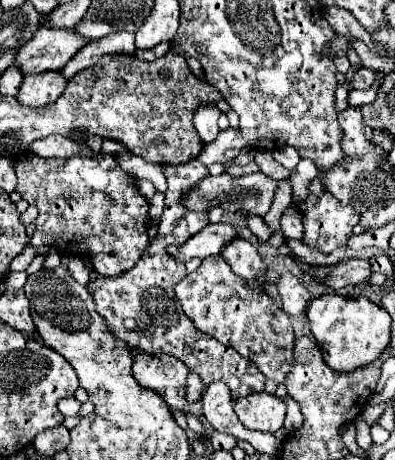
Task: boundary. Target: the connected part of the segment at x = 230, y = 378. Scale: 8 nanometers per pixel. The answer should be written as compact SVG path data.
M190 160L178 166L162 166L162 172L166 176L168 190L158 234L154 240L150 240L142 252L142 258L132 270L118 276L102 276L96 270L90 272L88 292L94 298L96 312L106 320L108 330L114 334L114 338L130 348L132 356L138 352L152 356L170 354L182 360L190 372L196 372L204 386L210 386L212 382L224 382L230 388L232 398L264 392L266 378L260 374L254 362L240 356L234 348L224 346L212 336L200 332L194 322L182 314L178 298L174 298L174 286L186 276L184 262L178 262L174 254L188 238L196 236L208 224L208 214L190 212L182 206L182 194L188 192L194 182L200 182L204 176L208 176L208 168L198 160Z

